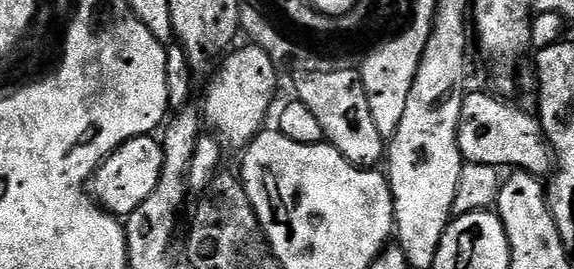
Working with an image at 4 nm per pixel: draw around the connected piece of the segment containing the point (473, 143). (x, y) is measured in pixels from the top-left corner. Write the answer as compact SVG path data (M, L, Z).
M464 93L461 104L461 120L457 124L457 148L464 163L489 165L496 168L511 166L515 170L525 170L543 180L552 173L553 155L538 117L527 110L510 106L510 101L494 93Z

